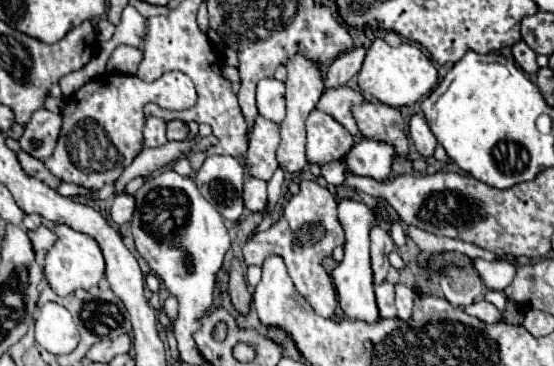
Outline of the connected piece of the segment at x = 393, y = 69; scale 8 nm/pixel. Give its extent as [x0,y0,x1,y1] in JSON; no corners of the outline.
[358,37,438,107]

